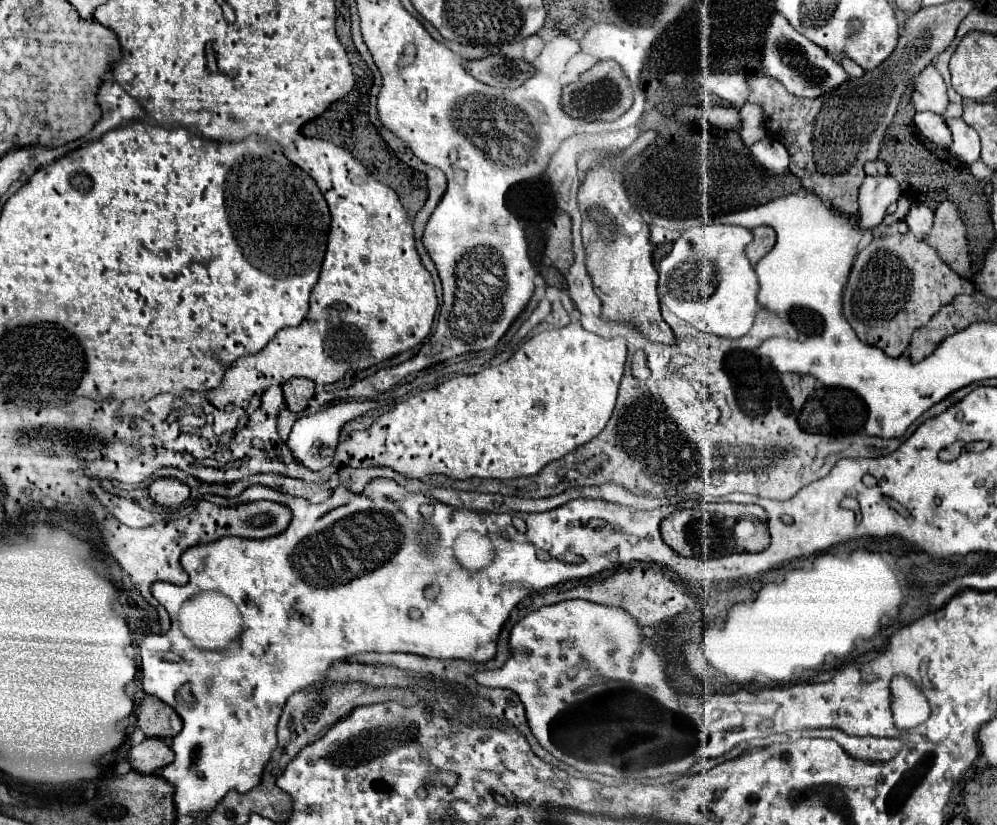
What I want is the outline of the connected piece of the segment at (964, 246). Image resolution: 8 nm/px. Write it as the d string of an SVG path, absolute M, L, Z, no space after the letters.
M946 200L936 208L934 226L924 236L924 242L932 246L954 272L958 272L966 280L972 280L974 272L970 270L966 228L958 214L958 208L952 202Z

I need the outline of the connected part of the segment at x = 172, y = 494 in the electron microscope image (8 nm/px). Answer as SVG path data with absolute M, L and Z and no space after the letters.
M158 478L150 484L148 488L150 498L166 508L172 506L180 506L188 496L190 496L190 488L186 484L182 484L180 480L174 478Z

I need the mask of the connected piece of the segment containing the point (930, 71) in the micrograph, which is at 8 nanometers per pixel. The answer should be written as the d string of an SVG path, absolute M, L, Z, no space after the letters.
M926 66L914 82L912 90L912 106L916 112L936 112L942 114L948 106L948 92L946 82L942 80L940 72L934 66Z

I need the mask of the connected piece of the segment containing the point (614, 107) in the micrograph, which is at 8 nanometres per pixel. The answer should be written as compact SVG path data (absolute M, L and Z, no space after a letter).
M604 60L586 70L576 82L562 88L562 108L568 116L580 120L602 120L612 122L620 118L632 106L632 88L626 80L626 74L614 60Z

